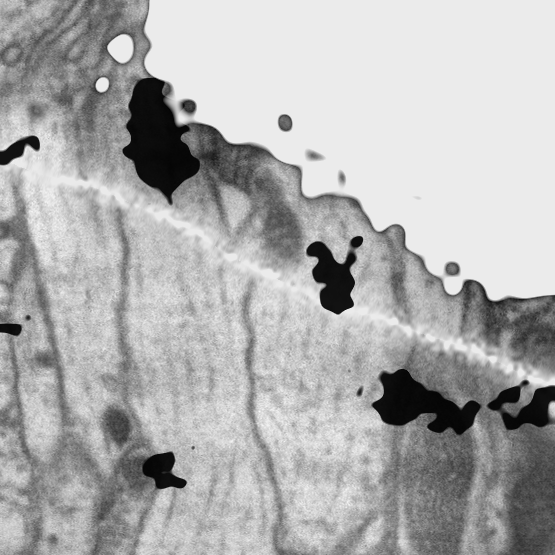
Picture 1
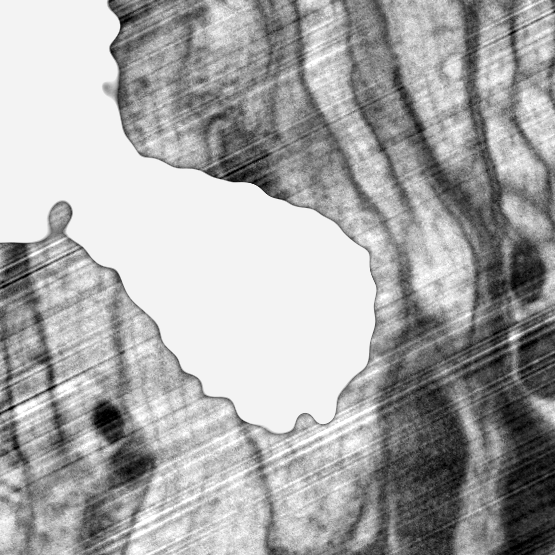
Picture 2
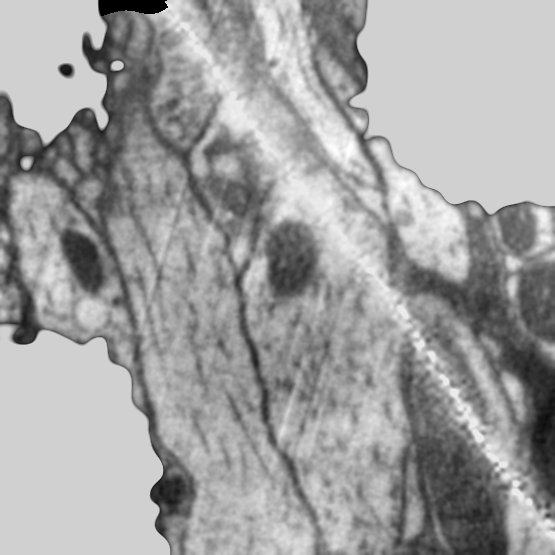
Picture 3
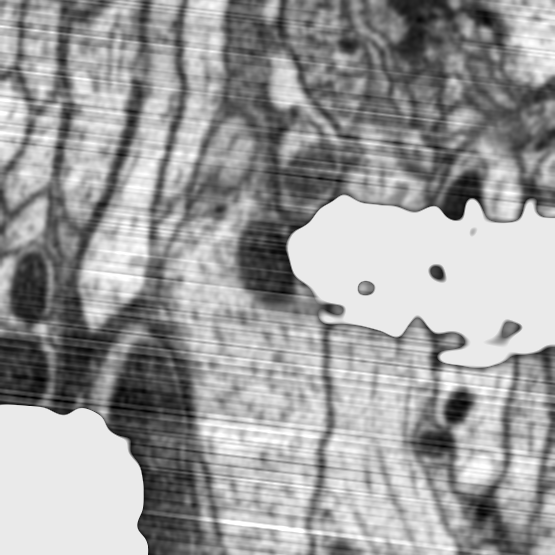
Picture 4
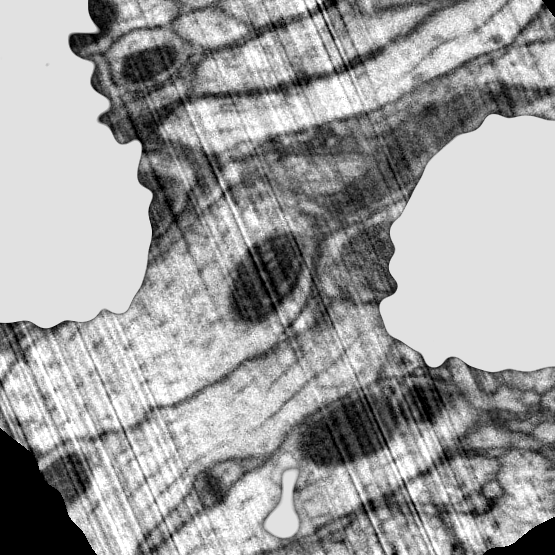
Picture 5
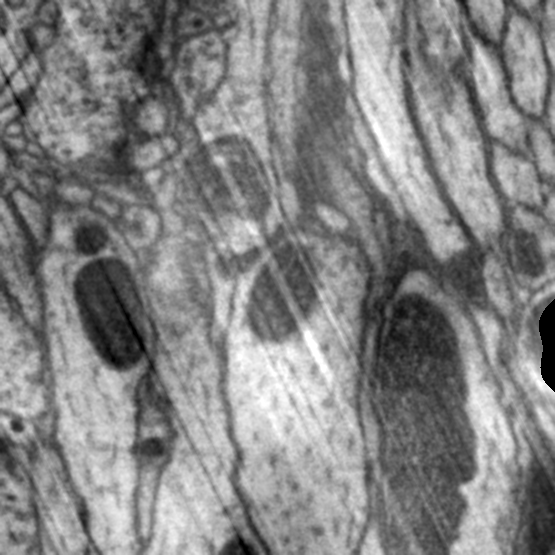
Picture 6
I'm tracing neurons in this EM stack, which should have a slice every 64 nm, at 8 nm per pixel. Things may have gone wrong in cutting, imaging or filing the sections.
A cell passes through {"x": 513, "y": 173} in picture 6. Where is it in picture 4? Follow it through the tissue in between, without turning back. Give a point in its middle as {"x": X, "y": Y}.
{"x": 28, "y": 222}

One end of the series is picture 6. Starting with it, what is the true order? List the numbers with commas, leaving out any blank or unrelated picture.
6, 5, 4, 3, 2, 1

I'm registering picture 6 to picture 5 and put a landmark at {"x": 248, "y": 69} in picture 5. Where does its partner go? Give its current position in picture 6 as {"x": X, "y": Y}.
{"x": 463, "y": 179}

